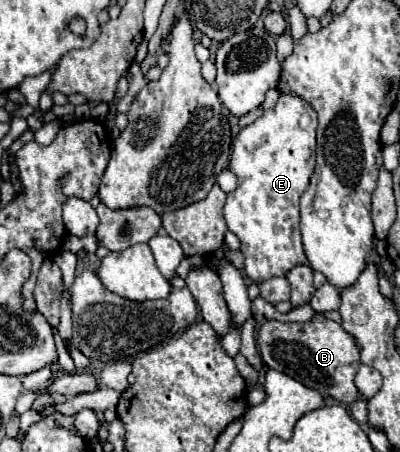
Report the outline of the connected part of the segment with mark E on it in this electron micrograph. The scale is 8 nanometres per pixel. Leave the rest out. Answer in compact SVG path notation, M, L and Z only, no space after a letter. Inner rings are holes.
M282 94L272 110L240 130L232 144L230 170L238 176L238 188L228 194L224 220L240 240L244 274L260 284L274 276L286 276L292 266L308 264L300 240L300 196L314 172L318 118L310 104L294 94Z

